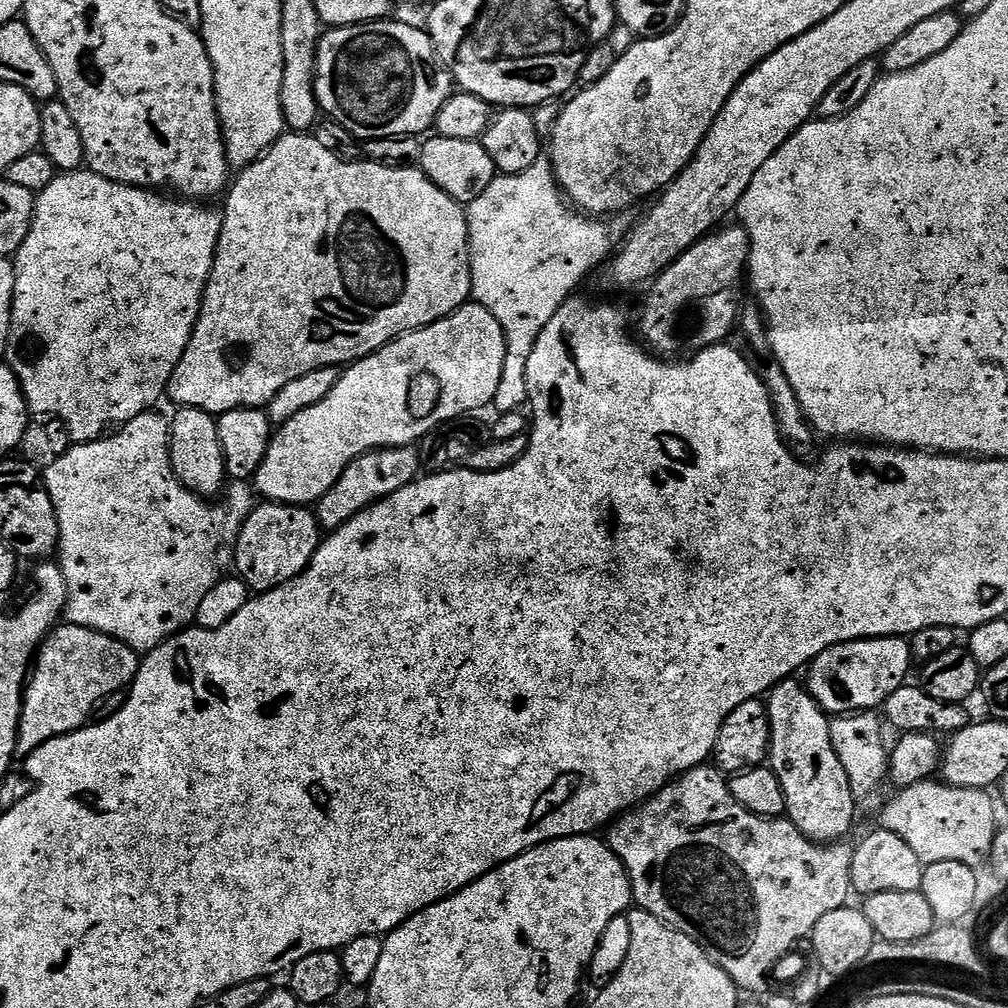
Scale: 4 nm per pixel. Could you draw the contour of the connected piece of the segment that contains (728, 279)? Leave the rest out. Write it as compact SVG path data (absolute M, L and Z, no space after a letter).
M742 226L735 227L736 228L721 227L719 230L713 231L711 234L705 236L703 240L699 240L690 250L683 252L673 264L669 264L659 276L651 281L650 287L652 287L652 289L649 290L648 297L644 300L644 309L640 312L640 332L644 335L644 337L642 337L643 343L647 345L653 353L659 354L664 358L676 358L681 354L695 354L701 352L704 348L725 343L725 341L729 339L728 335L731 334L732 327L734 327L735 324L737 327L738 308L736 312L736 303L740 300L740 292L736 289L736 283L739 282L740 276L742 280L746 272L746 265L748 263L748 232Z

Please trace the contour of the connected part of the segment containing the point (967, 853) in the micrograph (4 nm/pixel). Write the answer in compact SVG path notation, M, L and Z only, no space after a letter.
M939 779L923 780L909 788L901 788L895 793L896 797L880 812L879 827L885 832L898 834L925 866L934 862L962 862L980 866L983 860L990 856L991 844L998 831L996 824L996 808L992 805L989 793L983 788L956 788Z

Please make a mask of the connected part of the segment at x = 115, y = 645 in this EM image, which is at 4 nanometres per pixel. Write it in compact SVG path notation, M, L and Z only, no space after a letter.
M67 622L53 628L44 637L44 642L34 657L34 667L31 669L24 690L24 709L20 715L20 737L16 743L17 757L26 758L38 746L85 727L108 695L116 691L125 691L131 685L136 679L136 673L140 670L140 662L141 657L134 649L123 644L121 640L114 639L113 636Z

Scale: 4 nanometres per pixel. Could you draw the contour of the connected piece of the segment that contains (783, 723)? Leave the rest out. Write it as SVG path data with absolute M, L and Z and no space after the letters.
M786 679L766 696L772 731L770 767L782 782L782 794L786 794L787 819L817 844L840 842L856 820L858 797L846 778L846 770L842 770L842 762L838 762L830 738L829 713L820 709L807 687L798 681Z

